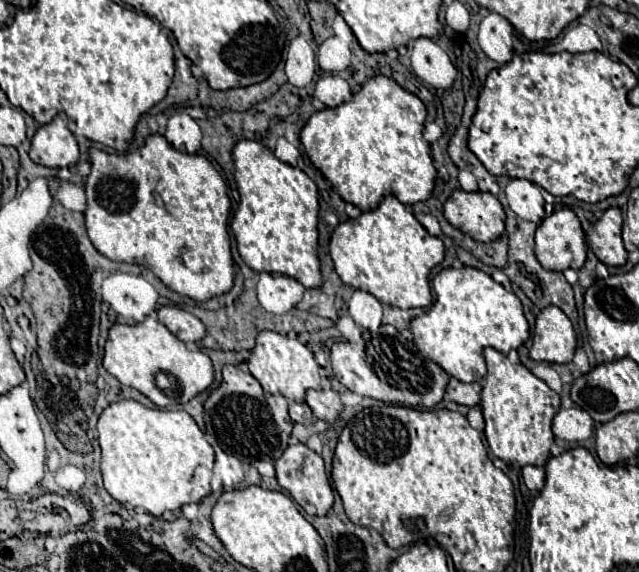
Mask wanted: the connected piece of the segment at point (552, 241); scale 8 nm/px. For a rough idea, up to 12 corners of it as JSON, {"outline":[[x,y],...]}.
{"outline":[[577,215],[543,219],[535,255],[545,269],[581,269],[587,257]]}

